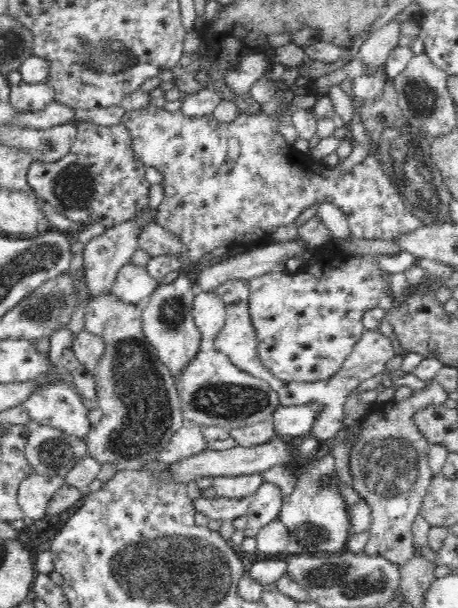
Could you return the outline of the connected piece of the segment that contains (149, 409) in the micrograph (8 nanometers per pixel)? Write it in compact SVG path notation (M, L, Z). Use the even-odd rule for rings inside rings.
M112 293L97 294L85 307L84 331L100 336L105 344L105 352L100 362L91 372L95 379L99 408L102 418L98 426L89 430L85 436L89 455L102 466L108 464L115 472L125 470L137 471L146 467L154 467L158 463L158 455L170 442L174 434L183 427L183 412L174 376L171 370L159 359L158 351L146 340L143 333L143 310L148 304L144 299L140 304L126 304Z

